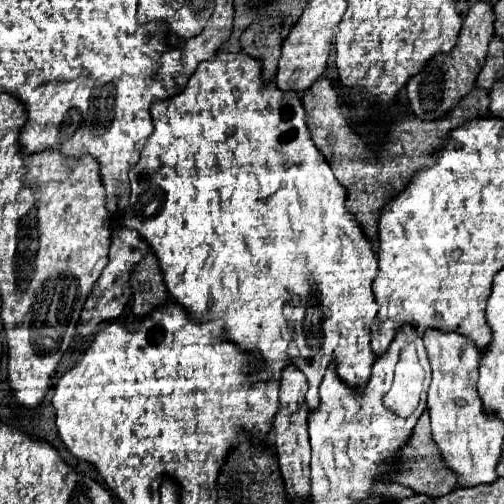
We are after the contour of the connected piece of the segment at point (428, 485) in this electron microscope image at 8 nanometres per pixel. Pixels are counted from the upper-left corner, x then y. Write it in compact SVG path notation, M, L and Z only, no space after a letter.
M423 412L423 416L419 418L419 424L415 426L415 432L411 436L411 440L407 442L407 446L401 450L401 456L397 460L397 472L395 472L395 482L413 488L417 494L427 494L427 496L445 496L447 492L451 492L453 488L457 488L457 476L439 460L439 452L437 446L431 438L429 432L429 416L427 412Z

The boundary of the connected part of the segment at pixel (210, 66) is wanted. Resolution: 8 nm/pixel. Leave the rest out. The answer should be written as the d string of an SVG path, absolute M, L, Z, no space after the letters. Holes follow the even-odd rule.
M239 52L239 54L215 54L213 60L201 62L197 72L189 78L187 88L169 100L159 100L151 106L153 116L153 134L149 136L145 148L141 150L141 160L133 168L131 178L131 198L125 212L123 224L127 228L137 230L151 246L159 260L159 268L163 272L163 280L167 290L171 292L171 298L187 310L189 318L209 322L209 320L221 320L223 322L223 338L231 340L241 352L257 354L261 358L261 372L255 372L253 380L279 380L283 368L293 364L307 376L307 408L313 412L313 408L319 406L319 384L327 372L327 368L333 364L337 376L349 384L351 388L363 390L371 376L371 366L375 360L375 354L369 346L369 332L371 324L377 316L379 306L375 304L375 296L371 290L371 284L377 276L377 256L373 252L373 246L369 238L363 234L359 224L353 220L353 214L345 208L345 188L337 182L333 176L331 166L323 158L323 154L315 148L315 144L309 138L309 130L305 124L305 110L301 106L301 100L295 92L281 92L277 86L263 84L261 82L261 66L255 58ZM289 344L295 344L299 350L299 358L285 360Z

